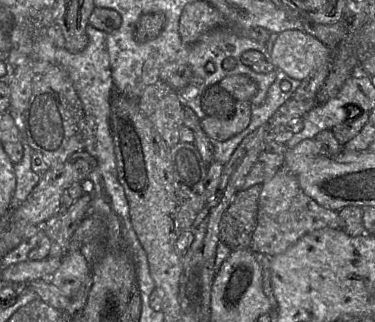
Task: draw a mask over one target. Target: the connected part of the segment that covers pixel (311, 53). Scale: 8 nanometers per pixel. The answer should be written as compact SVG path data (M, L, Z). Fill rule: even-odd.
M288 30L278 34L270 62L290 77L303 81L330 60L330 49L305 31Z

